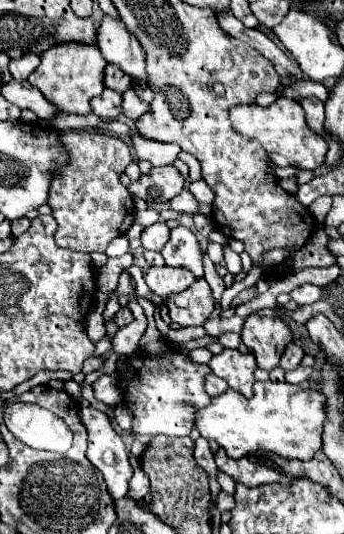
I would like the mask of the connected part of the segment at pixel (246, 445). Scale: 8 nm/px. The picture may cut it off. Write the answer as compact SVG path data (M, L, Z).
M254 382L254 396L252 398L244 398L242 394L238 394L236 390L228 388L226 392L222 392L220 396L214 396L210 406L202 408L196 412L194 418L194 426L198 428L200 436L206 440L216 440L220 448L226 450L226 454L230 458L242 458L250 452L274 452L274 454L282 454L284 458L298 458L298 460L310 460L314 456L314 452L318 452L322 448L322 428L326 422L326 398L310 388L304 390L300 386L288 384L288 382Z

